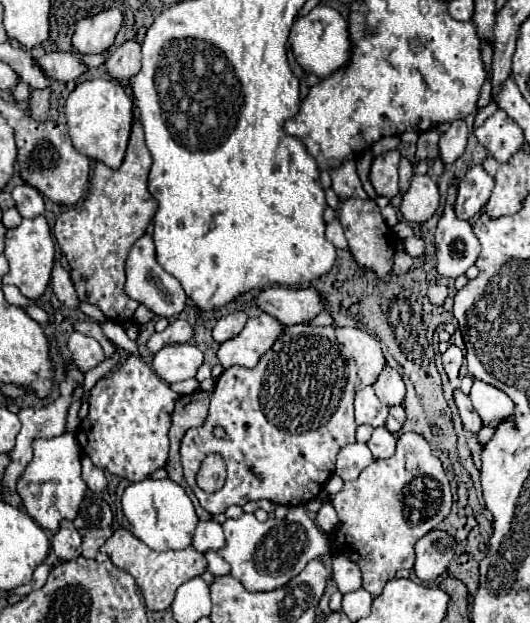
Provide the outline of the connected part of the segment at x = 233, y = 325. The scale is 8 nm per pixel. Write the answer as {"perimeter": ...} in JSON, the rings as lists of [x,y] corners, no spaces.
{"perimeter":[[[235,311],[227,317],[221,317],[217,321],[217,325],[213,327],[213,339],[217,343],[225,343],[225,341],[237,337],[243,331],[245,323],[247,323],[247,315],[243,311]]]}

